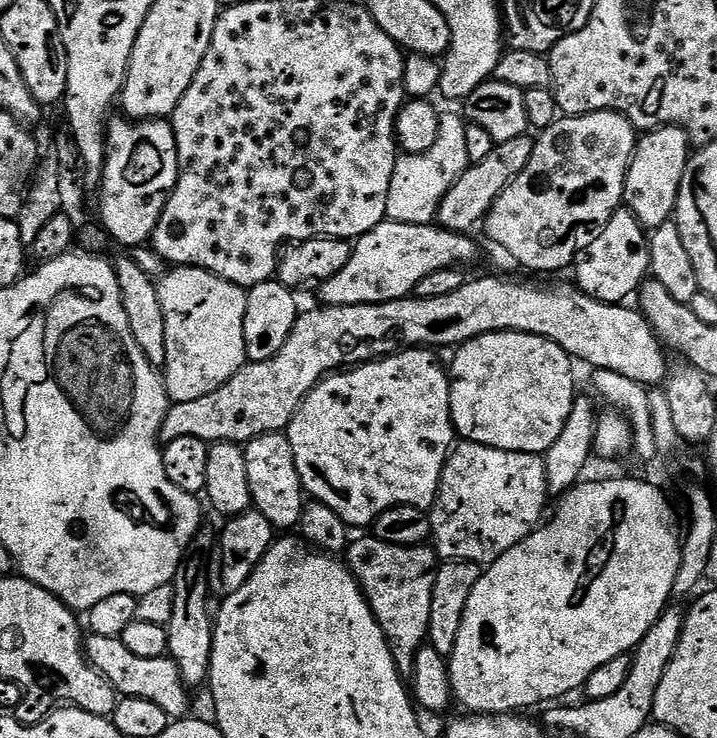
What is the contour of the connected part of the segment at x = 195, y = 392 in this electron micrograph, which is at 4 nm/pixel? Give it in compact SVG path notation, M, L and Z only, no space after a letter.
M176 266L165 271L156 285L158 299L162 306L166 324L166 358L162 367L164 388L172 404L194 402L194 398L203 398L205 394L214 394L238 370L244 367L244 323L246 322L246 302L248 294L234 282L218 278L205 268Z

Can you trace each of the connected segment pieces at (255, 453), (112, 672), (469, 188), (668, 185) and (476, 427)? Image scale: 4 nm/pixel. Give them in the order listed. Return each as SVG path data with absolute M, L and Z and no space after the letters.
M284 432L262 434L258 438L249 440L247 444L243 445L243 449L246 458L246 475L250 478L250 494L255 511L261 512L272 523L273 529L295 529L299 525L300 515L306 503L306 493L300 484L300 475L294 462L294 450L290 450L287 435Z
M89 635L84 641L84 650L89 664L97 668L112 683L121 697L146 698L146 702L154 702L154 706L162 706L162 710L166 710L170 718L184 718L189 715L190 689L185 684L178 666L168 656L138 658L138 654L130 654L130 650L126 650L126 646L118 636Z
M528 134L510 138L510 142L497 144L494 150L490 150L487 158L482 158L482 162L469 164L468 169L458 178L458 182L454 182L446 198L442 198L438 217L440 227L449 228L452 232L471 233L471 228L475 224L477 227L494 206L498 194L502 194L508 183L518 178L522 170L526 170L526 162L530 162L530 154L534 154L535 145L535 139Z
M654 128L645 131L637 139L624 183L623 207L632 212L646 230L667 224L673 219L678 190L688 169L689 155L690 141L683 128Z
M491 332L455 349L456 357L450 364L450 410L457 437L470 444L490 446L507 452L535 452L543 454L562 434L566 418L578 395L576 380L572 377L574 361L554 342L525 332Z

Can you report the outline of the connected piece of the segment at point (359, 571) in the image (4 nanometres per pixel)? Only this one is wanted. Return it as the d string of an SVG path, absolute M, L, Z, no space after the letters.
M364 534L361 540L353 539L346 549L346 563L352 572L352 576L360 584L364 591L364 597L368 600L370 610L374 618L382 626L384 637L392 647L392 657L396 668L401 674L411 673L414 666L416 651L425 647L428 639L428 627L430 626L430 602L434 594L434 582L438 557L435 547L432 546L394 546L390 542L382 542L374 534Z

